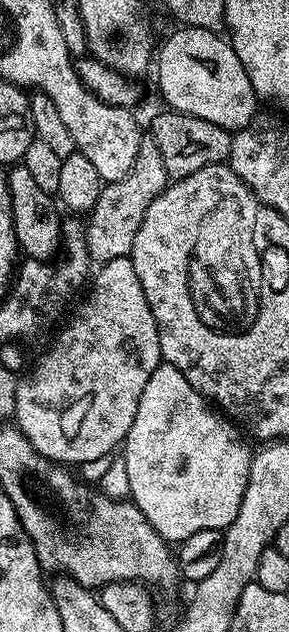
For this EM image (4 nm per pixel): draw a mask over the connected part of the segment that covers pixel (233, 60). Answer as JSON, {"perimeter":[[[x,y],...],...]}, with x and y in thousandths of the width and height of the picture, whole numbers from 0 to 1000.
{"perimeter":[[[626,40],[609,46],[616,49],[574,59],[561,74],[554,70],[536,87],[543,138],[561,153],[585,161],[595,174],[626,182],[730,191],[730,198],[758,198],[796,210],[837,207],[872,188],[889,187],[896,158],[806,70],[754,51],[699,43]]]}

